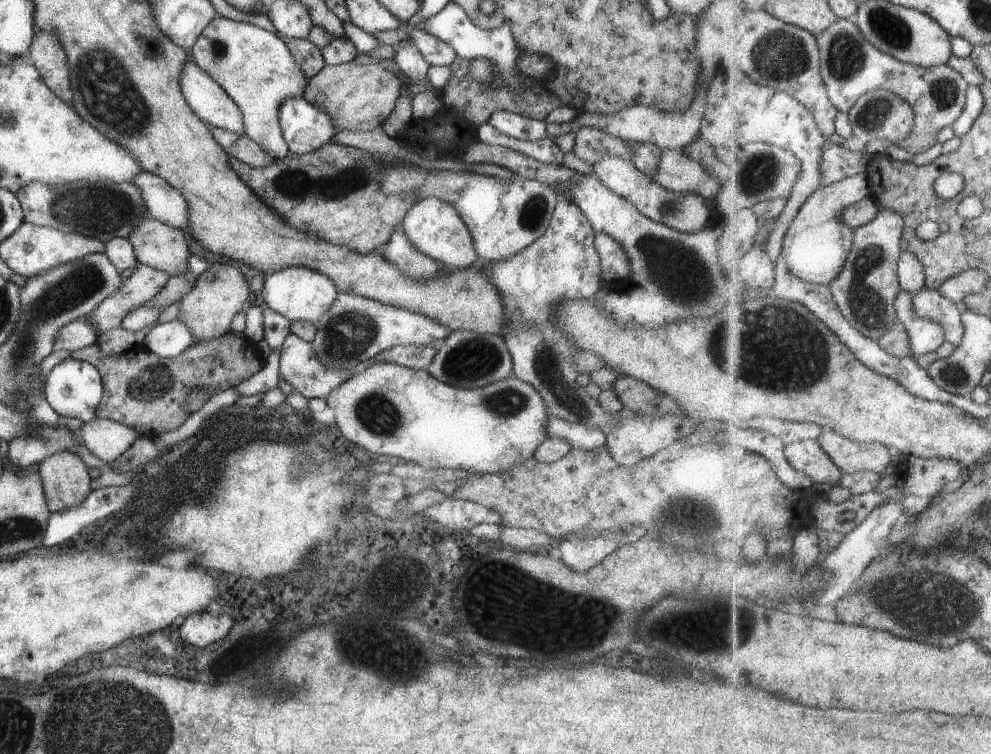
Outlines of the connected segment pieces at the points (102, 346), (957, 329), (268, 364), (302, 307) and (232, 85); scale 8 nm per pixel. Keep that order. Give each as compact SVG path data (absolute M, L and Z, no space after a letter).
M159 320L151 322L149 326L145 326L136 332L128 332L123 328L116 327L97 335L97 340L94 344L97 344L99 352L103 352L103 354L129 352L133 346L140 345L147 332L156 324L159 324Z
M923 288L923 292L914 294L913 306L915 314L921 320L933 320L943 326L945 340L951 342L955 348L961 346L965 336L961 312L953 300L945 298L939 289Z
M269 350L262 368L258 372L251 374L248 380L239 382L239 384L233 386L238 396L248 397L265 393L271 388L276 388L278 383L278 361L279 350Z
M287 267L266 275L260 292L265 306L287 321L309 323L317 323L338 294L333 282L327 276L303 267Z
M216 17L191 46L189 58L211 76L241 112L244 135L275 159L289 153L279 127L279 106L287 98L301 98L309 80L275 34L253 24Z

